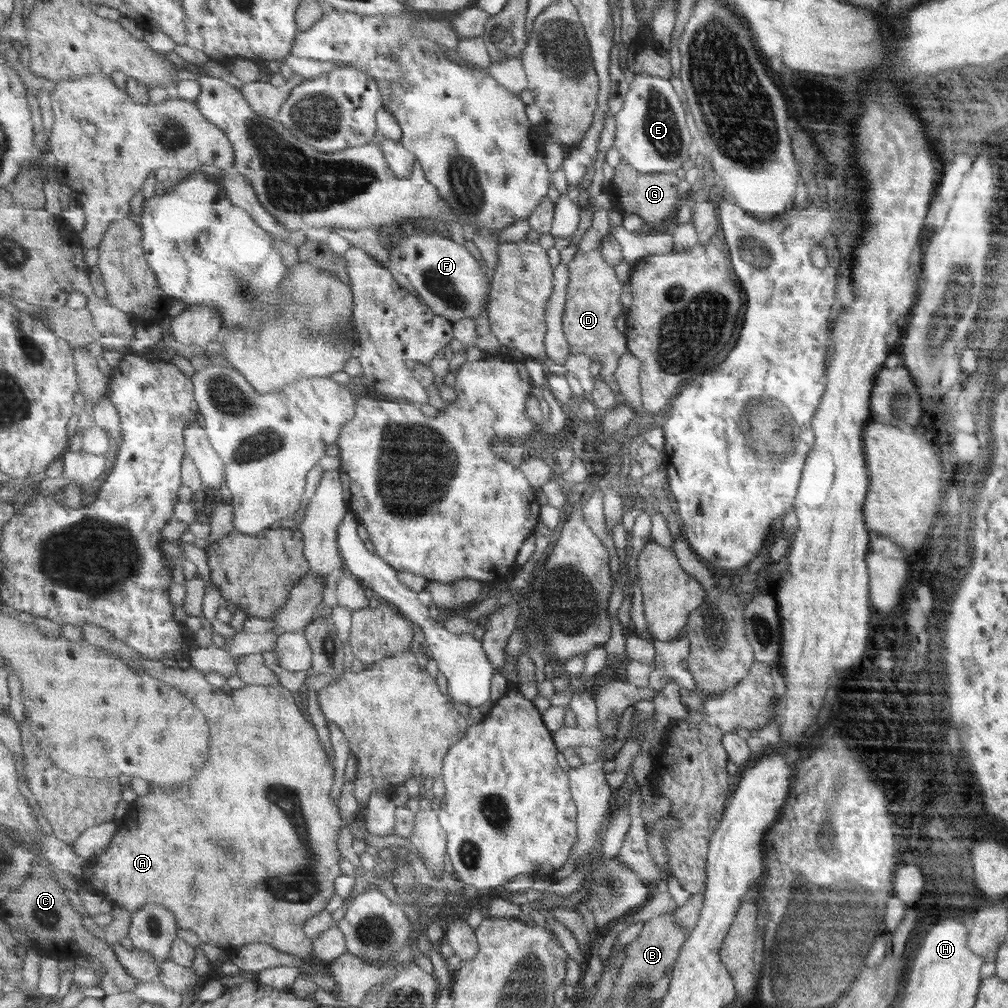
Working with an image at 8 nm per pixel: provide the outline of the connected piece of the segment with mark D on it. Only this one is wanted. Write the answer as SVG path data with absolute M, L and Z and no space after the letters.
M600 245L588 253L576 253L568 263L571 270L567 311L565 314L565 333L570 341L573 354L587 354L594 360L602 361L600 377L608 381L620 393L621 386L616 378L621 359L630 351L627 333L620 332L618 318L626 314L622 305L624 283L618 278L618 271L604 256Z

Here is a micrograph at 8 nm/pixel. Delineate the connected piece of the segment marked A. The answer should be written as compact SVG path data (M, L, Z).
M141 653L137 654L135 659L140 661L148 673L175 686L180 692L189 696L202 712L205 712L212 733L212 752L210 752L210 764L204 768L204 772L196 780L178 784L172 790L153 786L150 794L138 796L134 812L132 812L132 822L130 822L132 826L121 825L119 833L112 841L109 849L93 860L90 859L89 865L94 866L94 870L96 870L98 894L106 896L116 906L125 908L132 914L150 903L166 905L172 912L175 912L180 928L193 930L204 943L211 943L222 948L228 948L228 946L242 948L248 943L268 943L282 952L299 956L299 958L314 956L315 941L307 935L305 928L307 920L326 911L331 900L337 895L336 880L345 874L340 868L340 862L344 858L342 858L342 852L338 848L338 838L340 838L340 830L346 826L346 822L340 814L338 803L336 805L332 799L332 788L336 784L336 770L332 767L330 756L326 754L320 741L318 730L300 710L301 696L293 694L292 690L282 686L281 683L270 686L246 684L243 688L232 690L230 694L210 684L206 680L205 672L188 663L170 667L166 666L164 661L146 658Z

